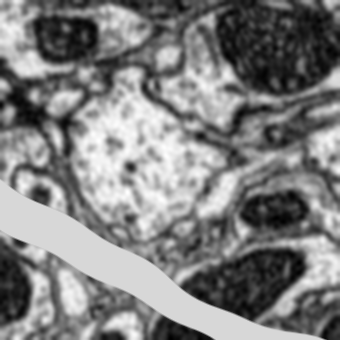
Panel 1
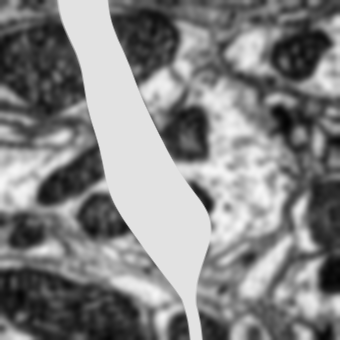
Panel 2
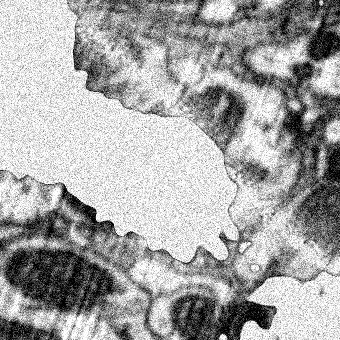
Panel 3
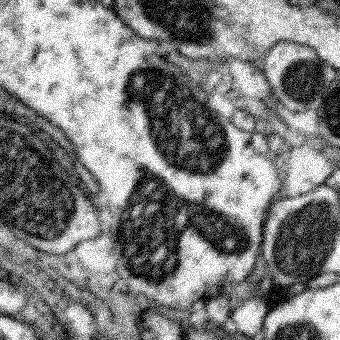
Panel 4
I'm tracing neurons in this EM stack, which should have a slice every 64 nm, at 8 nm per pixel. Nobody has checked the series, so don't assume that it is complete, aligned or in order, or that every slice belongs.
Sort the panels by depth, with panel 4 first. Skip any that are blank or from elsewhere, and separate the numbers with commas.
4, 3, 2, 1

